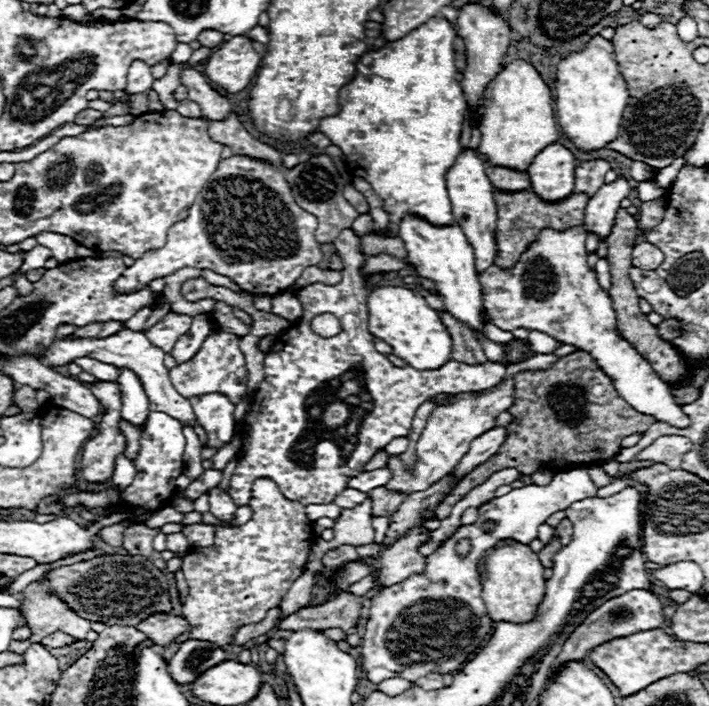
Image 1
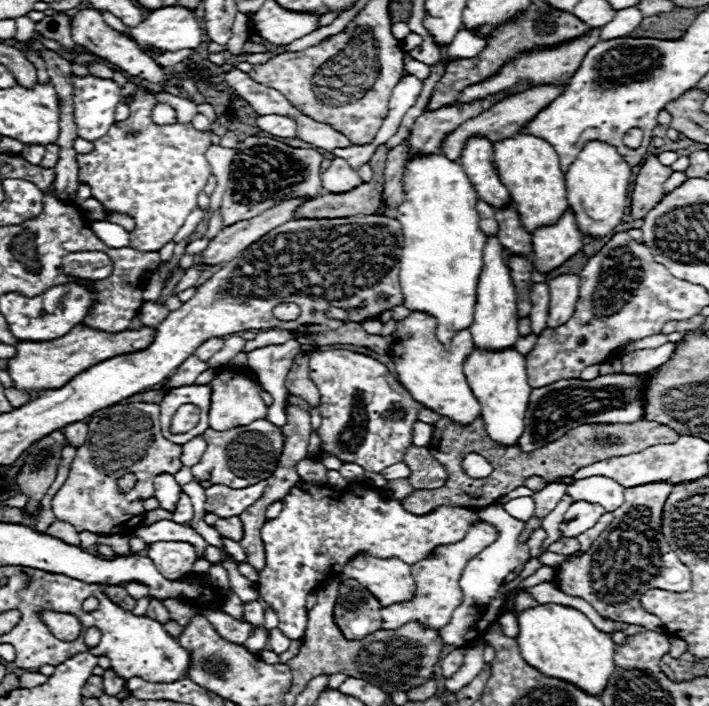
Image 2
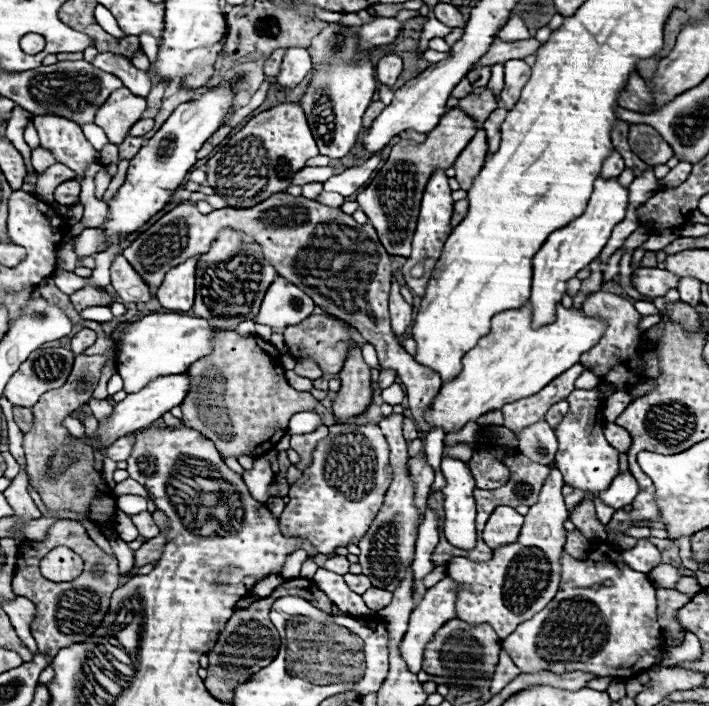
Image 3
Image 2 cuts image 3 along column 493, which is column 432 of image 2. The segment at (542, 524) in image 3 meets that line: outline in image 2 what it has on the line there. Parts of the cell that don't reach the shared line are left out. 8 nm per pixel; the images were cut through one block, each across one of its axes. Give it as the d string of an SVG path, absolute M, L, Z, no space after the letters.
M478 522L474 524L466 538L460 540L460 542L454 542L454 544L444 544L444 546L438 546L434 552L432 558L424 558L416 564L410 566L410 572L416 580L416 598L410 600L410 602L402 602L402 604L392 604L392 606L386 606L382 608L382 628L386 630L392 630L392 628L400 628L402 624L410 622L410 620L420 620L436 630L440 630L442 626L446 626L452 618L452 612L456 606L460 606L462 602L462 590L458 586L458 580L462 576L462 570L466 566L466 562L474 556L474 554L480 554L486 546L490 546L494 540L496 540L498 532L494 526L490 526L488 522Z

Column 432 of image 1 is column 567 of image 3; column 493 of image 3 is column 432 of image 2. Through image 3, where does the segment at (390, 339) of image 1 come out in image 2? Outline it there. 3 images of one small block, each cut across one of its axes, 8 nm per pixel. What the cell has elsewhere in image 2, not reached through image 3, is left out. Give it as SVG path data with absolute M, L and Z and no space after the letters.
M412 312L404 322L396 326L396 330L392 332L392 360L398 380L400 384L404 384L404 388L408 388L410 396L416 402L438 412L442 418L448 418L460 426L470 424L472 420L480 418L480 404L464 376L464 362L474 350L472 336L468 330L460 330L452 338L450 346L444 346L438 342L434 330L436 320L422 312Z

